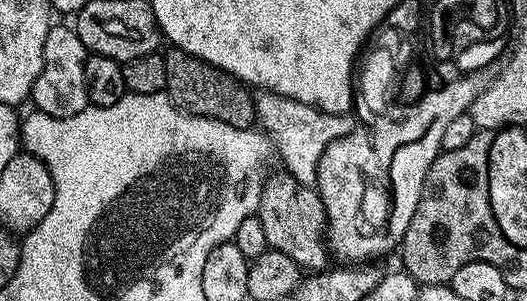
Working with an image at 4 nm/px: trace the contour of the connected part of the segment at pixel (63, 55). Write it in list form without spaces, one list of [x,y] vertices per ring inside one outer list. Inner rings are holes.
[[[60,22],[53,23],[46,34],[46,46],[42,46],[42,70],[32,87],[30,100],[36,103],[33,104],[35,111],[50,114],[54,118],[70,118],[89,107],[86,90],[86,62],[89,55],[75,27],[68,25],[67,28]]]

